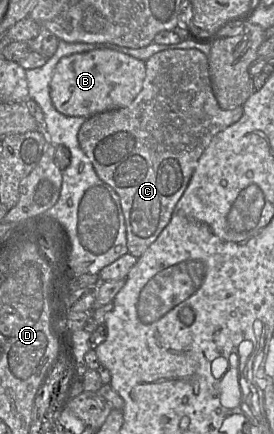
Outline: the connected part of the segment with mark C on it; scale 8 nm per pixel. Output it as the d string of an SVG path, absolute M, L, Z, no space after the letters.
M169 49L160 51L145 61L145 65L146 76L143 82L142 90L131 102L131 104L123 108L105 111L88 117L78 132L78 141L80 147L90 159L98 177L112 187L120 198L121 208L125 218L128 253L135 256L136 258L141 257L145 253L148 247L158 238L160 233L169 224L175 206L185 192L192 174L197 166L199 158L201 157L205 148L211 142L212 138L219 132L226 129L228 126L237 122L243 115L243 106L238 106L233 109L222 109L219 106L219 103L212 91L208 57L200 50Z

